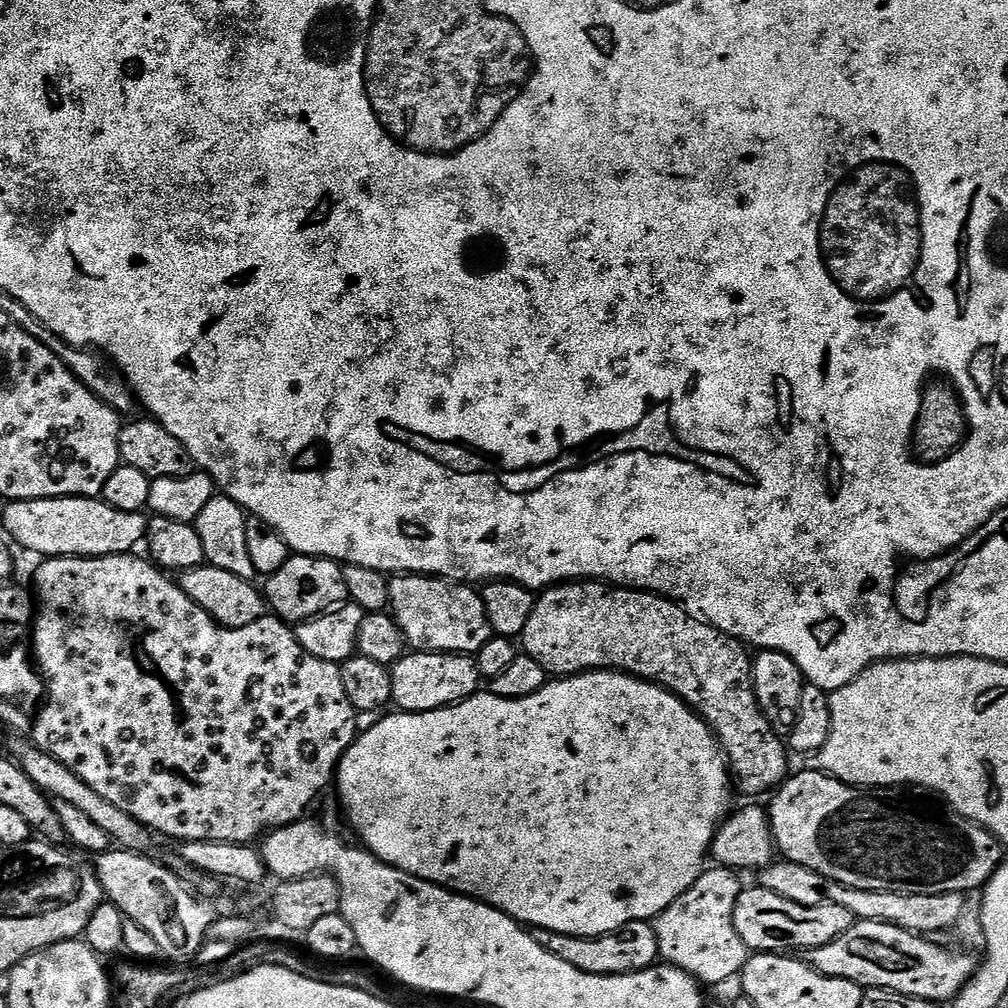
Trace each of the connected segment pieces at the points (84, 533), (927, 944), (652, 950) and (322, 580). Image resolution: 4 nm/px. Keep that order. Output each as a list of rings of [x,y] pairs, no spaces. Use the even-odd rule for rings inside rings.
[[[59,496],[53,500],[13,500],[4,512],[4,528],[13,541],[17,540],[28,552],[37,552],[40,558],[58,556],[122,556],[145,543],[149,517],[144,512],[114,510],[102,498],[86,496]]]
[[[856,920],[846,934],[826,942],[826,946],[809,948],[806,963],[824,976],[842,978],[869,988],[889,988],[903,996],[913,996],[937,1002],[955,1001],[971,976],[975,976],[978,960],[968,952],[931,944],[931,939],[908,932],[897,924],[883,924],[881,920]]]
[[[635,920],[619,932],[601,936],[571,936],[551,932],[545,928],[535,929],[534,935],[536,941],[546,951],[554,954],[554,958],[562,958],[562,962],[570,962],[570,966],[574,966],[586,974],[621,976],[631,972],[644,972],[660,960],[658,934],[655,927],[646,920]]]
[[[289,555],[286,566],[273,576],[267,577],[266,604],[279,619],[295,626],[348,600],[344,568],[337,561],[326,560],[322,556]],[[273,608],[273,609],[272,609]]]

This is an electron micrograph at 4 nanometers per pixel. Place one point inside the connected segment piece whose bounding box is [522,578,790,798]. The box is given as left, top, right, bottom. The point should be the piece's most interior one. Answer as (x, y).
(583, 626)

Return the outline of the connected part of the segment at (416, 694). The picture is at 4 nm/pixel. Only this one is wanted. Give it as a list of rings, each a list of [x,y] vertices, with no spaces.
[[[409,651],[397,663],[391,665],[392,704],[401,712],[429,712],[461,704],[475,696],[482,688],[480,668],[468,654],[447,652]]]

